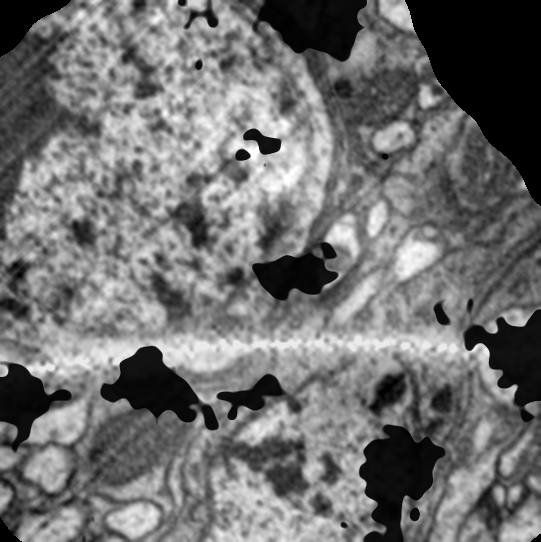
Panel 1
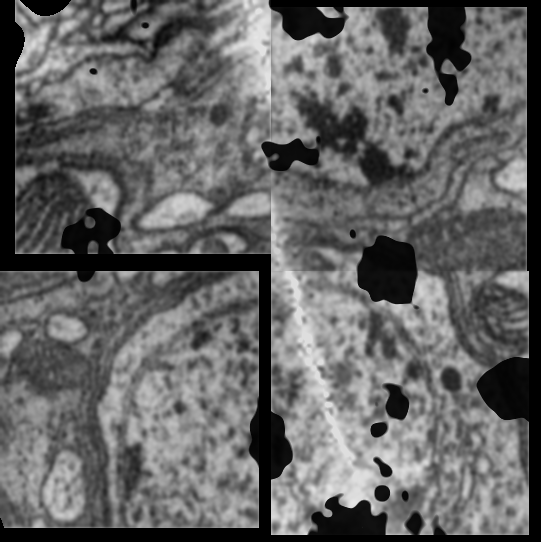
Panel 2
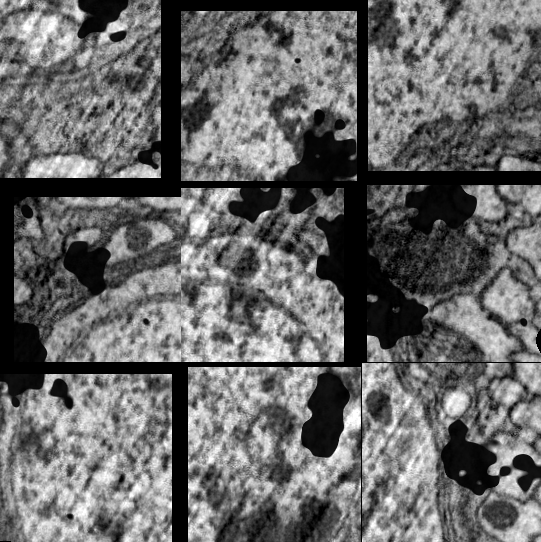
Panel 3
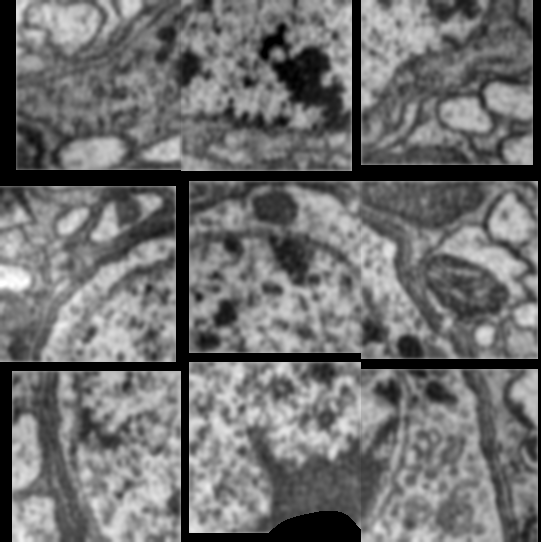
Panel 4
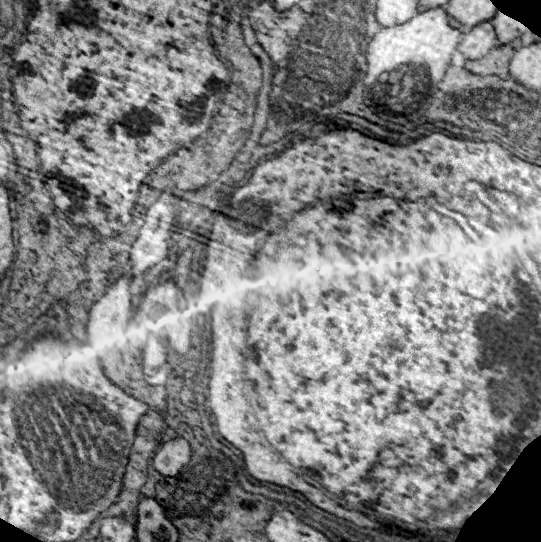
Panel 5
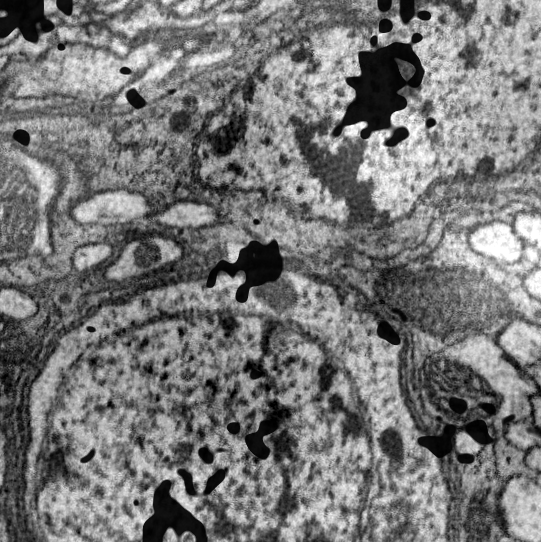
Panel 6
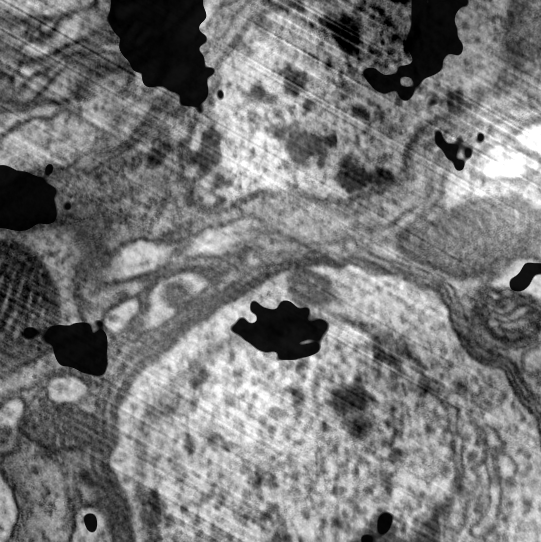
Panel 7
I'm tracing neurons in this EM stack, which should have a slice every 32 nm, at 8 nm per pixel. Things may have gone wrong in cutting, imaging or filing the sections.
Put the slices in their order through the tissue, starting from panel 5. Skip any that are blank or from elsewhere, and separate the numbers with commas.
5, 7, 2, 6, 3, 4, 1

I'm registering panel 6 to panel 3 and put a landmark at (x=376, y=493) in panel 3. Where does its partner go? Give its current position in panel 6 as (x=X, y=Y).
(x=386, y=532)

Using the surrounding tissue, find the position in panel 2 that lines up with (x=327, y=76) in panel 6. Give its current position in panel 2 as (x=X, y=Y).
(x=320, y=44)

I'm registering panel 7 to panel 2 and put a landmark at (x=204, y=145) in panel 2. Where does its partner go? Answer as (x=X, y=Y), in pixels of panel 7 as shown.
(x=144, y=191)

